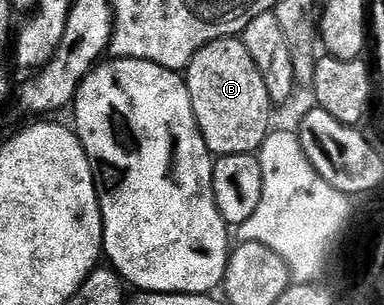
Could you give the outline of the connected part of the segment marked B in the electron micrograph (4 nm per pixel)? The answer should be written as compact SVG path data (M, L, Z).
M240 38L214 40L203 47L187 65L184 81L189 87L190 102L193 103L199 130L212 156L220 158L235 154L256 154L268 142L273 129L273 106L269 99L269 91L256 60Z

